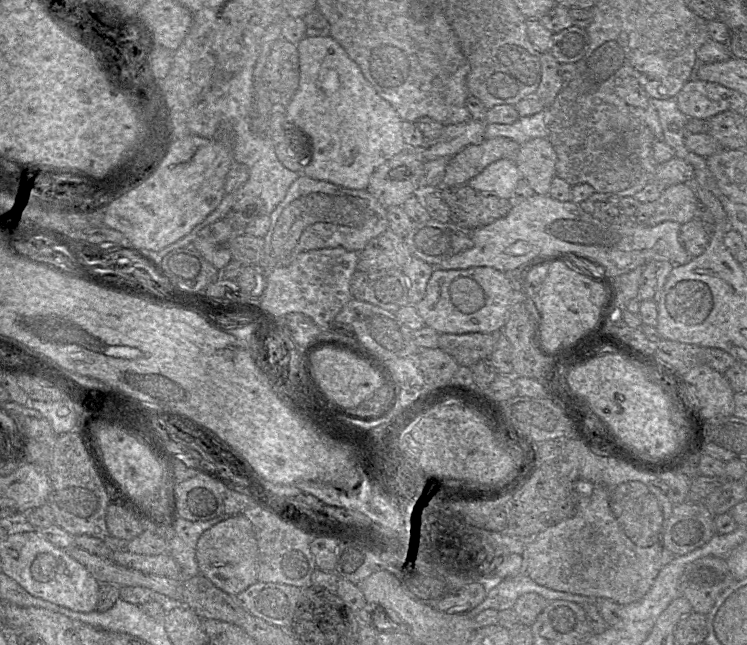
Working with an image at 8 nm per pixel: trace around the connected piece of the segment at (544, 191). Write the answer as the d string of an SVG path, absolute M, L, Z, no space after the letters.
M533 138L520 145L514 161L534 194L548 195L556 176L557 155L548 138Z

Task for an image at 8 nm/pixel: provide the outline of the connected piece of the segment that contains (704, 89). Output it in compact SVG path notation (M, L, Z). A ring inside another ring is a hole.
M688 80L676 95L679 110L688 118L709 120L730 110L731 90L717 83Z

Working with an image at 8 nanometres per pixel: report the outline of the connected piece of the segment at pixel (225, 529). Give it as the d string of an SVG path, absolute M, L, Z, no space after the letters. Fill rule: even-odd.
M243 514L230 516L201 536L200 575L231 596L259 582L257 541L252 523Z

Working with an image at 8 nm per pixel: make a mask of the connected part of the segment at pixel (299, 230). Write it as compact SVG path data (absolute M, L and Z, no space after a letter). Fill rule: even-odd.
M300 174L297 180L295 180L290 185L284 200L280 204L278 204L273 212L268 214L268 216L270 217L270 226L267 234L263 238L262 258L260 260L260 263L258 265L255 265L260 266L261 269L265 272L265 275L266 272L271 272L272 270L275 270L277 268L289 265L298 254L310 250L325 248L343 248L348 251L361 253L361 251L366 247L370 240L379 236L388 229L387 208L380 204L380 202L373 195L371 195L367 189L356 190L344 188L342 186L338 186L327 181L312 179L303 174Z

